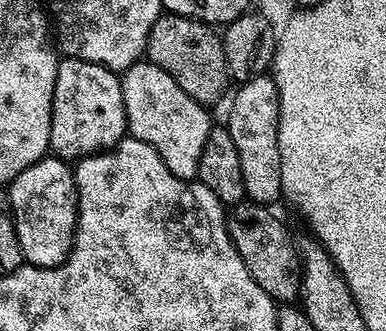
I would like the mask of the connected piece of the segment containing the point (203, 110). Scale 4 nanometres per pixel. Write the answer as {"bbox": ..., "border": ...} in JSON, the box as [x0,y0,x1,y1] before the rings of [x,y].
{"bbox":[121,62,213,180],"border":[[[140,62],[130,64],[121,73],[123,85],[123,105],[127,115],[127,132],[132,137],[157,150],[161,162],[167,169],[182,180],[195,180],[199,175],[201,150],[205,150],[205,138],[213,120],[206,107],[199,104],[165,70],[156,64]]]}

